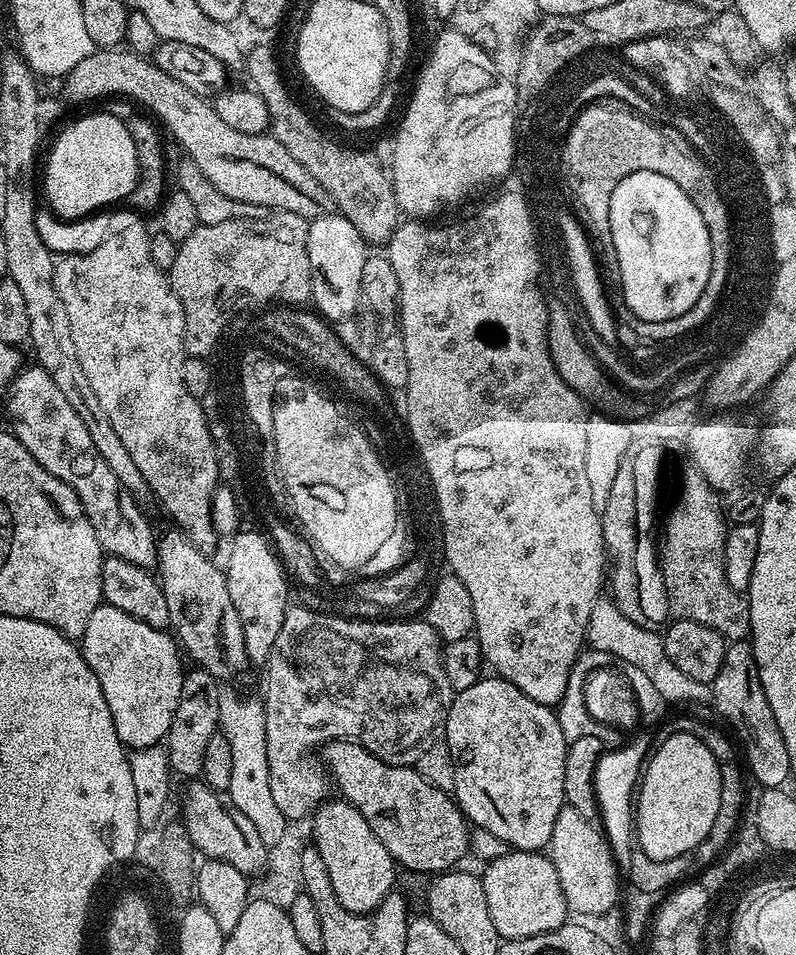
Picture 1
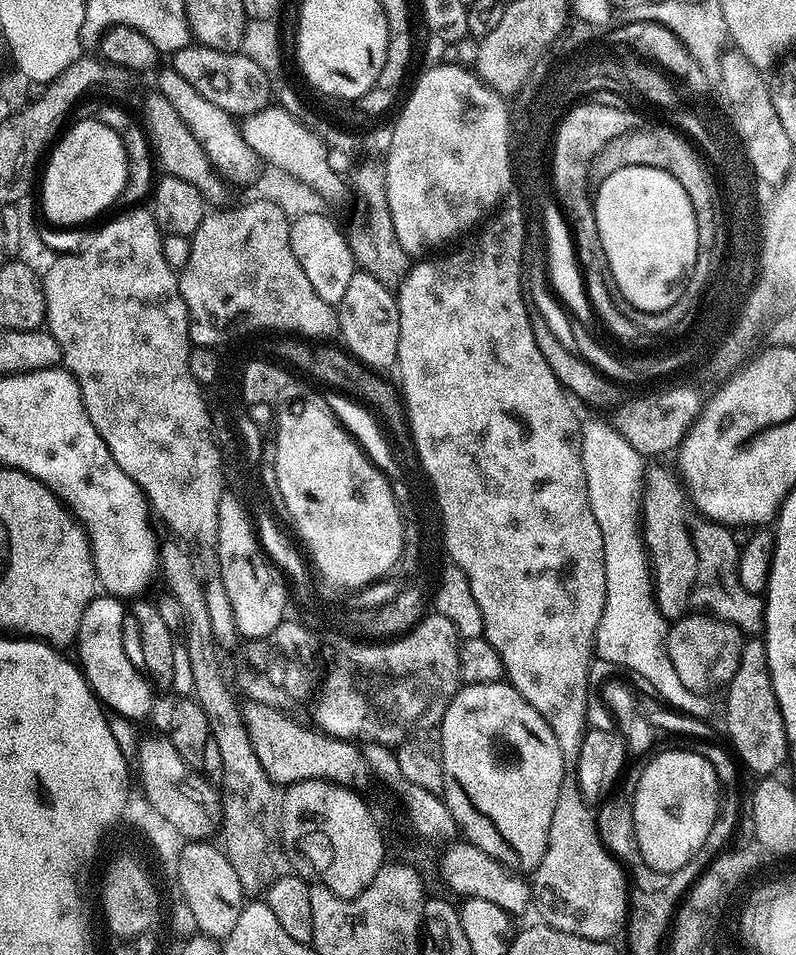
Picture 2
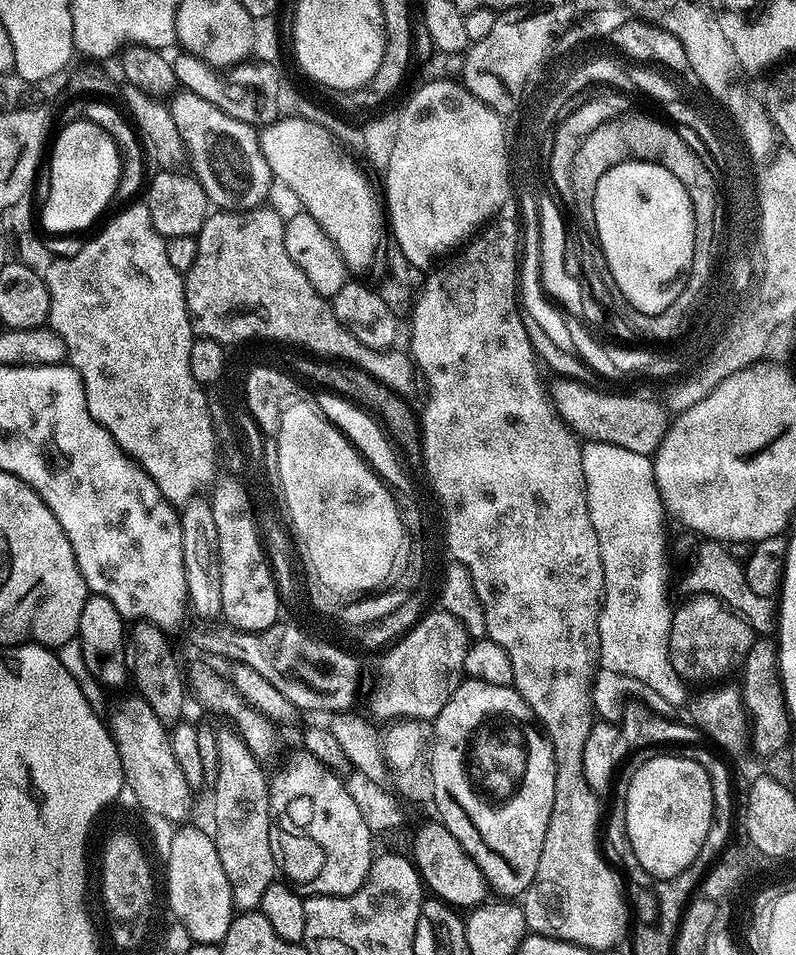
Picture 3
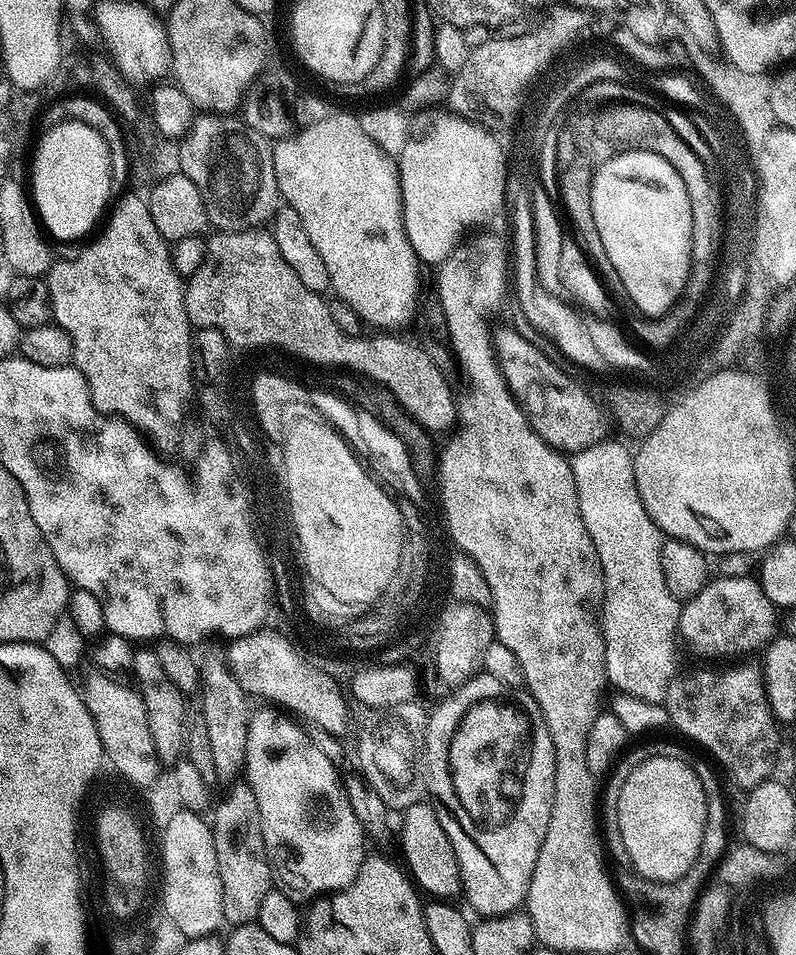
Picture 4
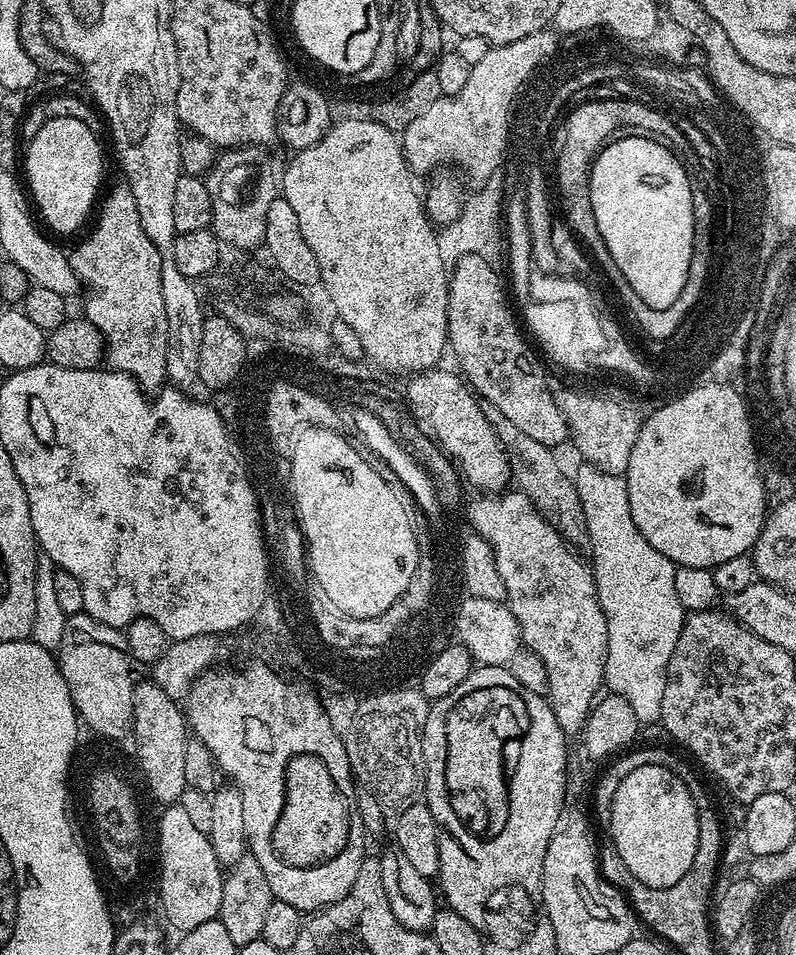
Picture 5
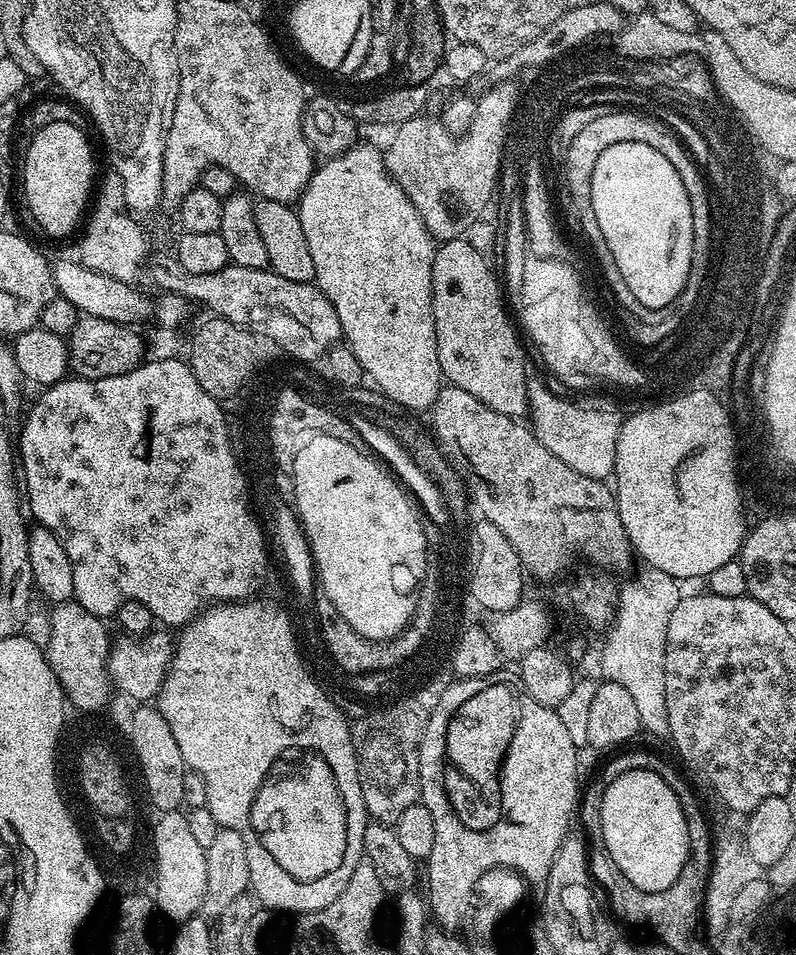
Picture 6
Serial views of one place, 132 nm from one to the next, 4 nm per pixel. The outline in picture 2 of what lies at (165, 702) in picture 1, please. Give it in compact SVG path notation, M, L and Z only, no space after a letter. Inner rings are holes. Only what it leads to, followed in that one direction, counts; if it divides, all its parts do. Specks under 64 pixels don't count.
M98 594L92 599L90 606L86 606L86 614L82 614L82 626L78 626L74 652L80 655L78 667L105 709L133 722L141 722L152 712L154 684L134 660L132 665L128 657L128 648L124 645L126 608L120 604L123 603L117 597L107 594Z

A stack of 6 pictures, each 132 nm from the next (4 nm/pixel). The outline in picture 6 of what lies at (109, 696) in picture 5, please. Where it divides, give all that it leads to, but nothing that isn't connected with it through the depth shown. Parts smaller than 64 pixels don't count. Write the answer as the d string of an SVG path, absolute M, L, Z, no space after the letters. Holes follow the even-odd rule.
M75 602L55 605L51 611L52 621L48 624L46 653L51 657L55 674L60 675L76 704L83 705L84 708L100 707L107 691L104 655L110 647L110 635L104 629L105 621Z

